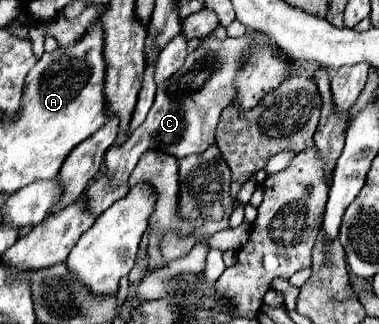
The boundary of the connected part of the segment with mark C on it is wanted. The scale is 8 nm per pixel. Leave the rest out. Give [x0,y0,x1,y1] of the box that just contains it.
[106,33,268,187]

